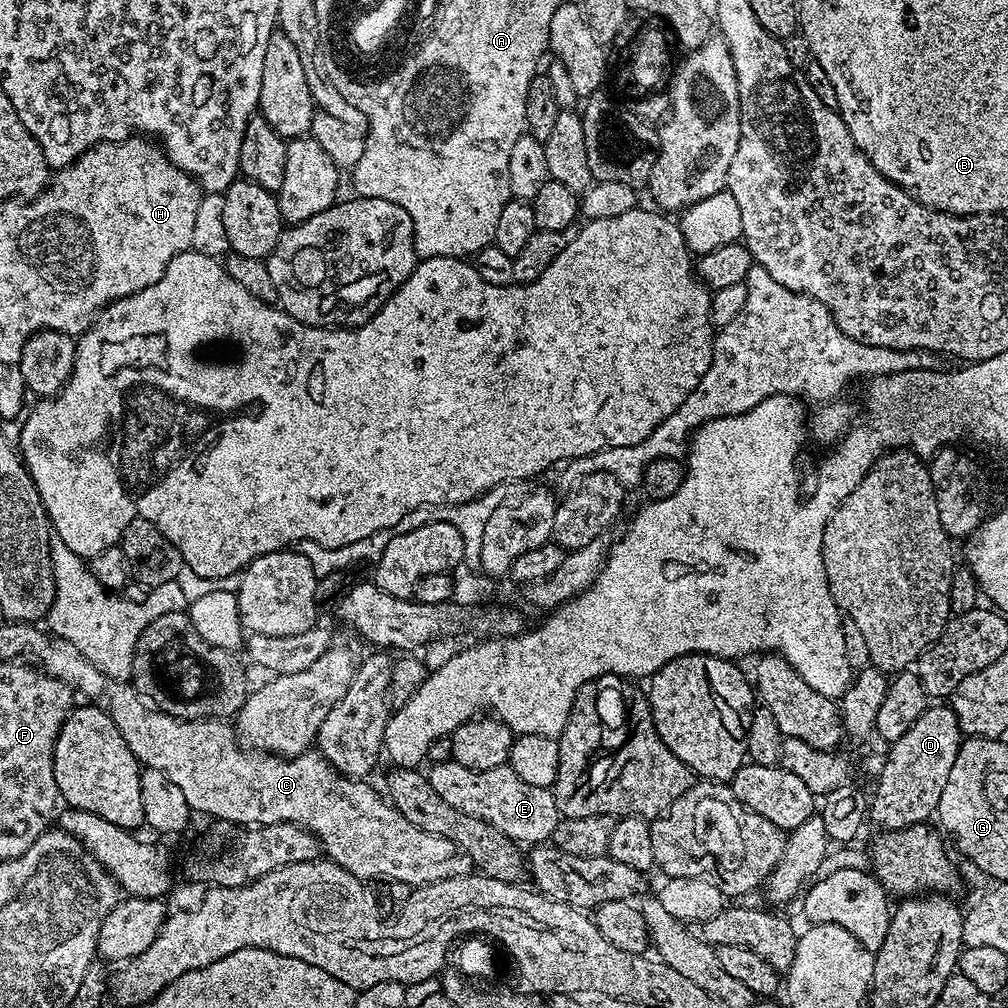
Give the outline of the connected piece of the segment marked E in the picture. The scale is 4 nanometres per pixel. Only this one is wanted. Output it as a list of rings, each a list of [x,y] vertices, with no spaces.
[[[450,759],[427,769],[428,784],[461,816],[473,816],[494,826],[503,836],[508,836],[524,846],[540,846],[551,841],[558,822],[562,819],[551,788],[530,786],[507,766],[494,770],[470,770]]]

